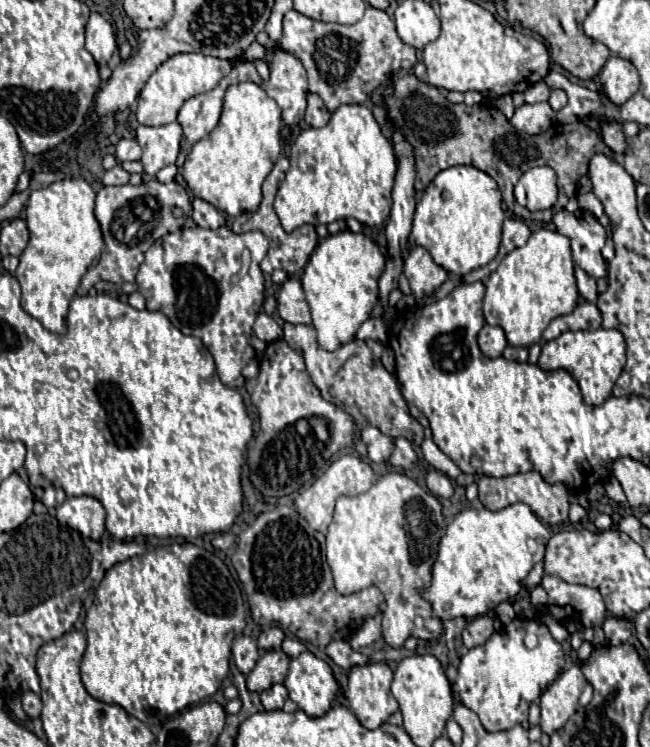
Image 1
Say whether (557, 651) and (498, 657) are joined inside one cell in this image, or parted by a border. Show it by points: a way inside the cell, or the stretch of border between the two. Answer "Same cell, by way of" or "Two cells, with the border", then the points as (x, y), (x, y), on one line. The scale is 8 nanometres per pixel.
Same cell, by way of (529, 662)

